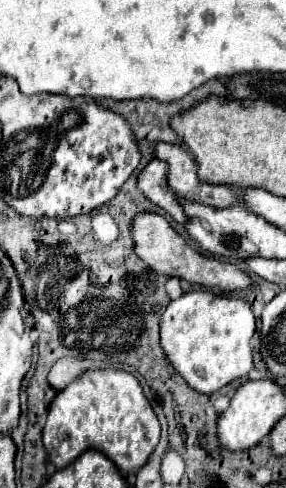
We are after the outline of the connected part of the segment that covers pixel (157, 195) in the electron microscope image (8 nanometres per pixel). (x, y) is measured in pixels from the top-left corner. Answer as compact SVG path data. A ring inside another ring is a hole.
M152 159L138 177L138 189L146 193L152 203L158 203L158 207L162 207L174 221L188 223L188 215L178 203L174 189L168 185L168 163Z

